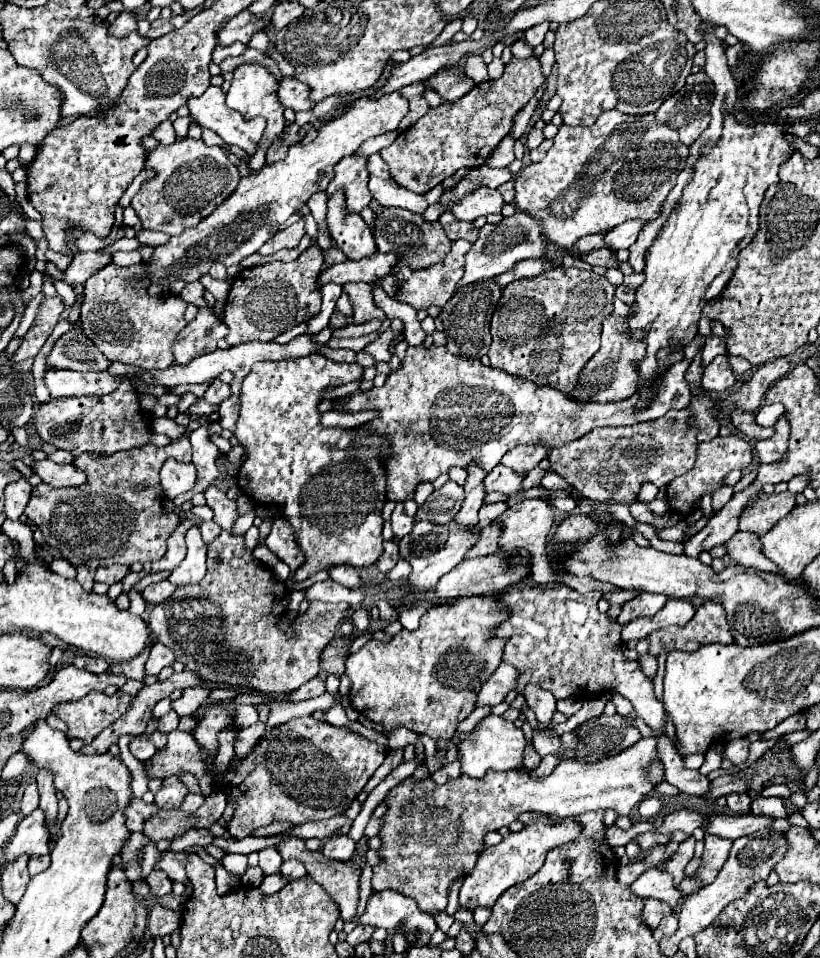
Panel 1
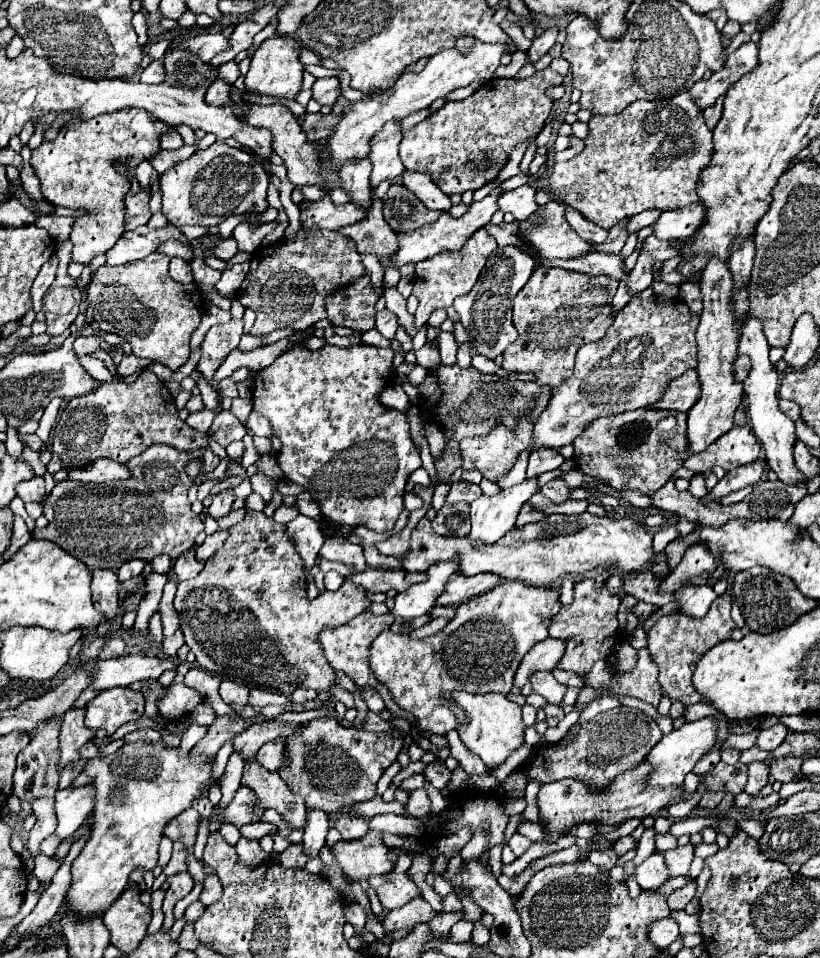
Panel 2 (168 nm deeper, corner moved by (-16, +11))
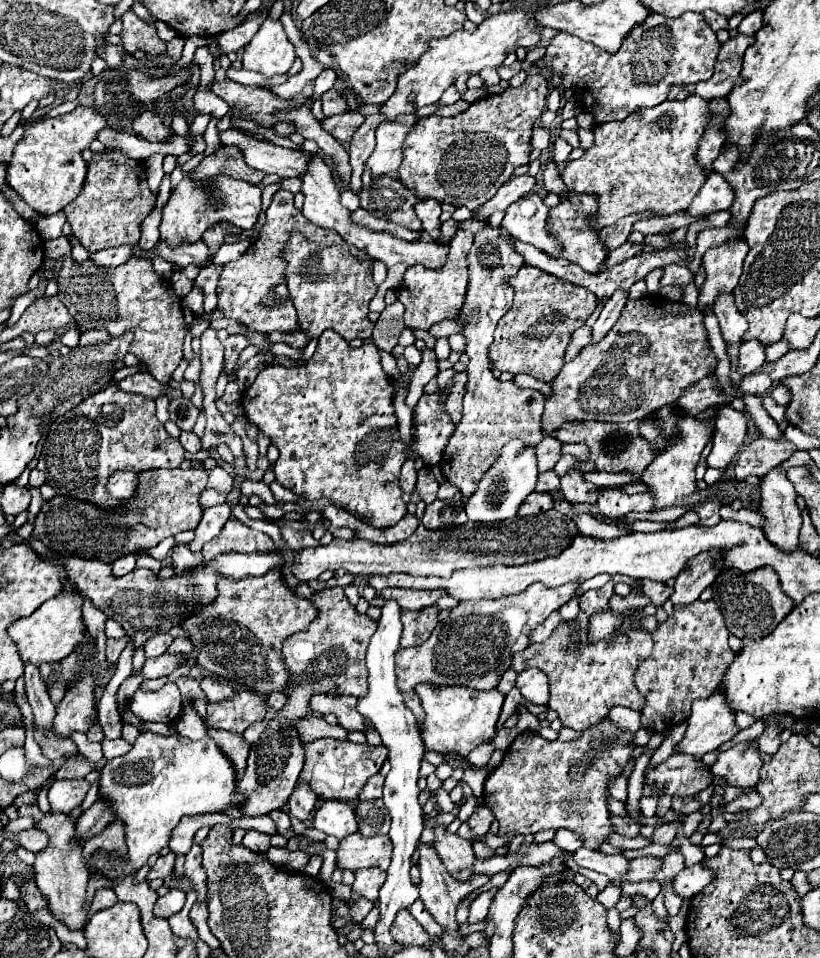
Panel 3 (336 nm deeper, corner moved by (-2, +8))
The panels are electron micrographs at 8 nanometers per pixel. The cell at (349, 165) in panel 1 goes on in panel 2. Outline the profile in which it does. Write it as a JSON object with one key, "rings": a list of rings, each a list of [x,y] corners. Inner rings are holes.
{"rings":[[[386,122],[384,128],[376,134],[376,140],[372,140],[372,176],[370,184],[378,186],[382,180],[396,180],[404,174],[404,166],[398,156],[398,144],[402,140],[402,128],[400,122]]]}

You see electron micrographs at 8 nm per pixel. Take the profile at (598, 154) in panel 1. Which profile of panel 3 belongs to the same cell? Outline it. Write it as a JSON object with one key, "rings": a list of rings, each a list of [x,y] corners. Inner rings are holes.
{"rings":[[[690,95],[684,101],[672,99],[660,103],[658,107],[644,107],[642,111],[634,111],[634,115],[630,115],[630,119],[624,121],[594,125],[592,127],[594,145],[588,151],[584,151],[580,159],[568,161],[562,171],[562,179],[568,191],[590,193],[596,195],[598,199],[598,211],[596,215],[588,217],[588,225],[592,229],[602,229],[626,215],[642,211],[654,211],[658,215],[672,215],[684,211],[708,177],[708,173],[696,161],[698,145],[702,141],[708,119],[710,119],[708,101],[700,99],[698,95]]]}

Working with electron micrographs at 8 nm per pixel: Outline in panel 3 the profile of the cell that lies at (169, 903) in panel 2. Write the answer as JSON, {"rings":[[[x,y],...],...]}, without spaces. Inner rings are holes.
{"rings":[[[170,889],[166,895],[162,895],[156,905],[154,905],[154,915],[156,917],[162,917],[162,919],[168,919],[170,915],[178,913],[182,907],[184,907],[184,901],[186,901],[186,895],[184,891],[180,889]]]}

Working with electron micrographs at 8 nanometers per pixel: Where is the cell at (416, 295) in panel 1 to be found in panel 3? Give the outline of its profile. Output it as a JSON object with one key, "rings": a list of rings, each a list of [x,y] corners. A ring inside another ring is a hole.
{"rings":[[[458,231],[450,241],[450,253],[446,257],[446,267],[440,267],[438,271],[428,271],[422,265],[408,267],[404,281],[398,289],[398,299],[406,307],[404,321],[410,329],[430,329],[436,321],[452,319],[460,311],[464,303],[464,295],[466,295],[466,285],[468,285],[466,255],[472,243],[474,243],[474,235],[470,231]]]}

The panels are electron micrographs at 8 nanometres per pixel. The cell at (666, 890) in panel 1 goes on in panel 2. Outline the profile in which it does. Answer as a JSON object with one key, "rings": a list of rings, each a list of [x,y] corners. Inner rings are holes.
{"rings":[[[658,852],[648,856],[640,866],[636,866],[634,876],[642,890],[656,890],[668,880],[668,868],[664,868],[664,856]]]}

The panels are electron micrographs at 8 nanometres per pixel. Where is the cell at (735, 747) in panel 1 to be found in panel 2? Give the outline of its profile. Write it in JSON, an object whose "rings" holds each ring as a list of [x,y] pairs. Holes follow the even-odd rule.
{"rings":[[[774,724],[760,732],[756,746],[760,746],[762,750],[776,750],[784,742],[786,734],[788,734],[788,728],[784,724]]]}

